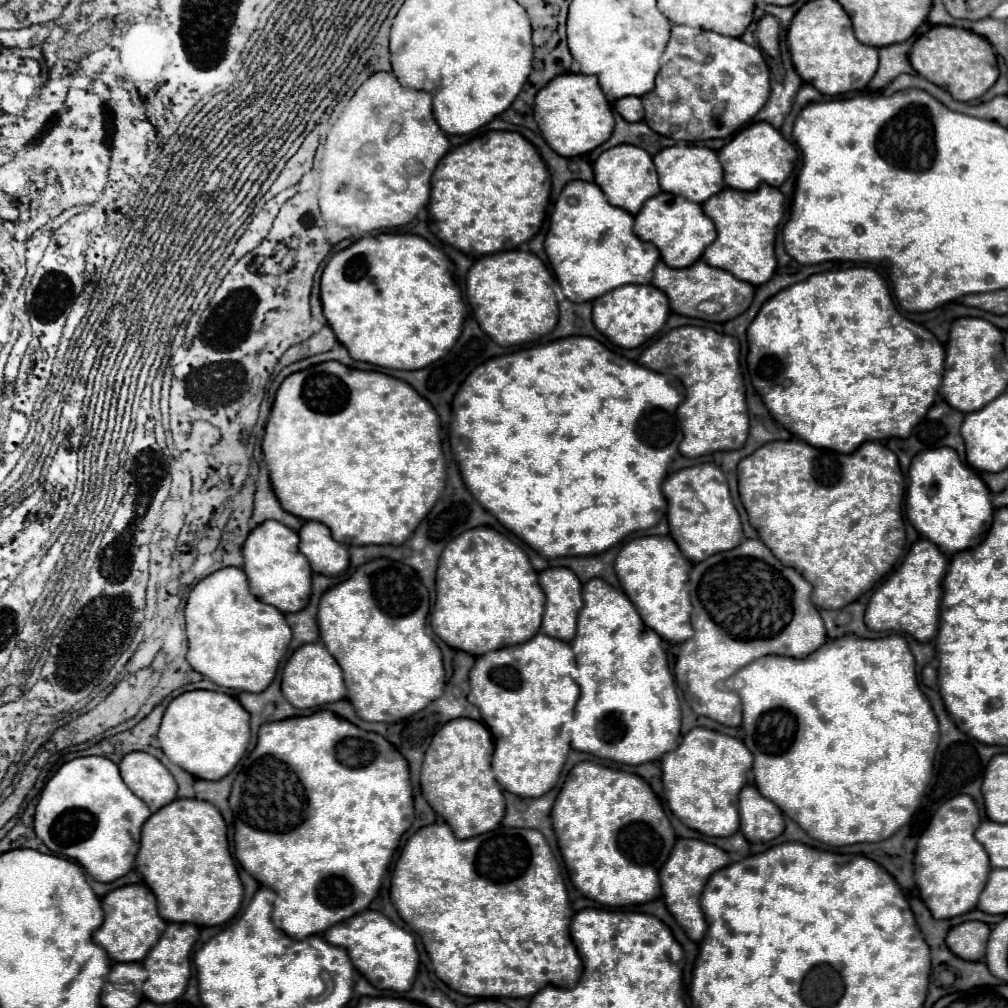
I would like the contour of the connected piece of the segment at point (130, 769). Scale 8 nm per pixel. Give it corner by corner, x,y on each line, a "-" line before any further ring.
130,752
120,762
120,774
126,786
148,804
152,812
176,800
176,780
170,770
146,752

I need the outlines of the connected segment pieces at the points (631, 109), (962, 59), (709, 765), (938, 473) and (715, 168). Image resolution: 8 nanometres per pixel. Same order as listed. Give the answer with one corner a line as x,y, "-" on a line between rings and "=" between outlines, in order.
626,96
626,98
620,98
616,104
614,104
616,112
628,120
628,122
640,122
644,118
644,106
640,102
640,98
636,96
=
932,26
922,34
910,52
912,68
932,84
950,92
958,102
980,98
998,80
998,62
992,46
982,36
956,26
=
692,728
680,746
662,756
662,784
668,808
692,830
706,836
732,836
738,832
738,794
746,784
746,772
752,768
752,754
744,742
708,730
=
952,448
924,450
912,460
908,474
910,474
910,486
906,496
906,516
918,534
922,534
926,540
932,540
932,544
936,544
940,552
944,552
946,556
954,556
956,552
974,548
984,540
988,528
992,526
992,514
994,514
990,492
988,486
980,480
978,472
972,470
968,464
960,462
956,450
=
676,144
676,146
664,148
656,154
654,166
656,166
660,186
664,192
674,194
674,196
684,196
686,200
692,200
696,204
702,204
704,200
708,200
714,194
724,190
722,166
718,162
716,152
710,148
694,146
694,144

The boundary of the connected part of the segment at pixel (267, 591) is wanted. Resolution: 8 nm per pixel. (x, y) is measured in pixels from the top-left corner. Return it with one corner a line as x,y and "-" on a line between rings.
266,520
256,526
244,542
244,572
250,582
250,592
264,604
272,604
282,614
300,612
308,606
310,586
312,586
312,570
308,558
298,550
298,534
288,526

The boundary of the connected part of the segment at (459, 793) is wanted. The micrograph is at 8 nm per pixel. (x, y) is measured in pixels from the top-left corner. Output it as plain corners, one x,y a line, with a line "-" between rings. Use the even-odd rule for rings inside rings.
470,718
450,720
436,732
428,746
420,774
422,796
432,810
452,826
460,840
490,832
492,828
498,828
504,818
506,804
502,788
490,768
492,752
494,742
490,732

